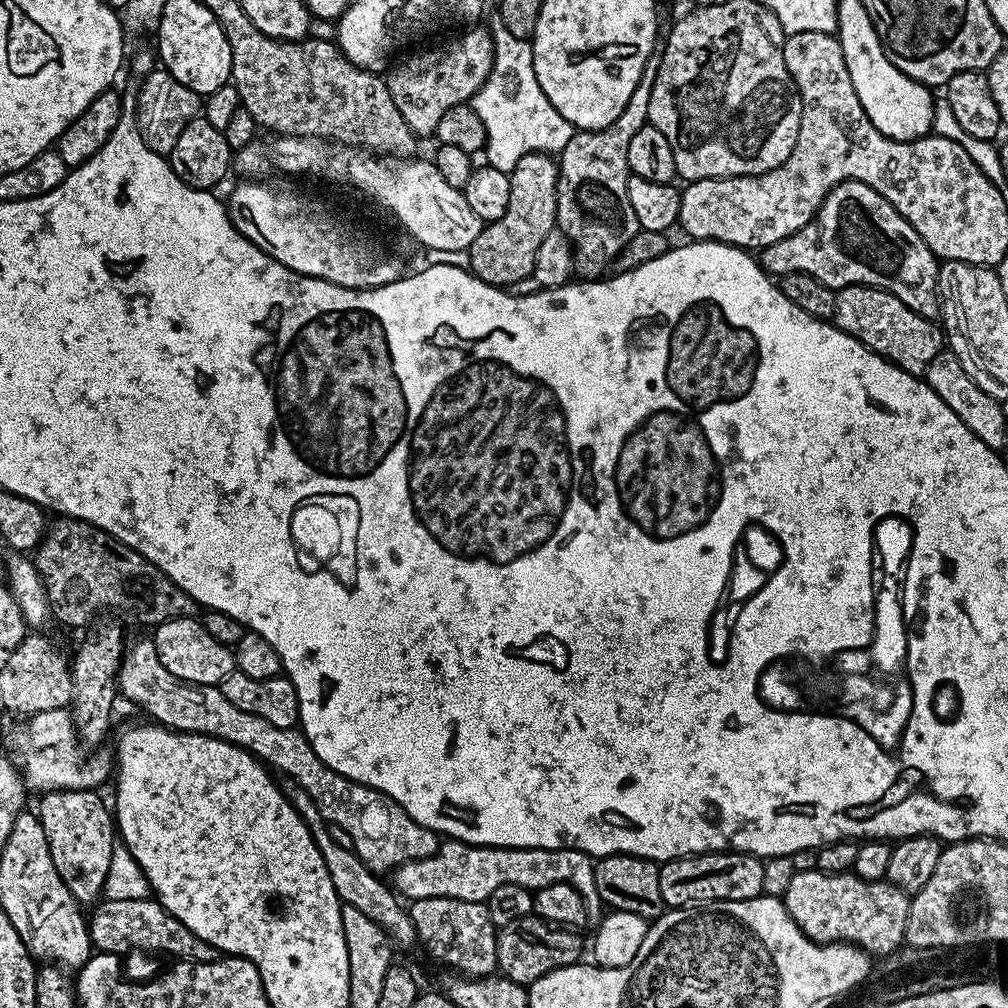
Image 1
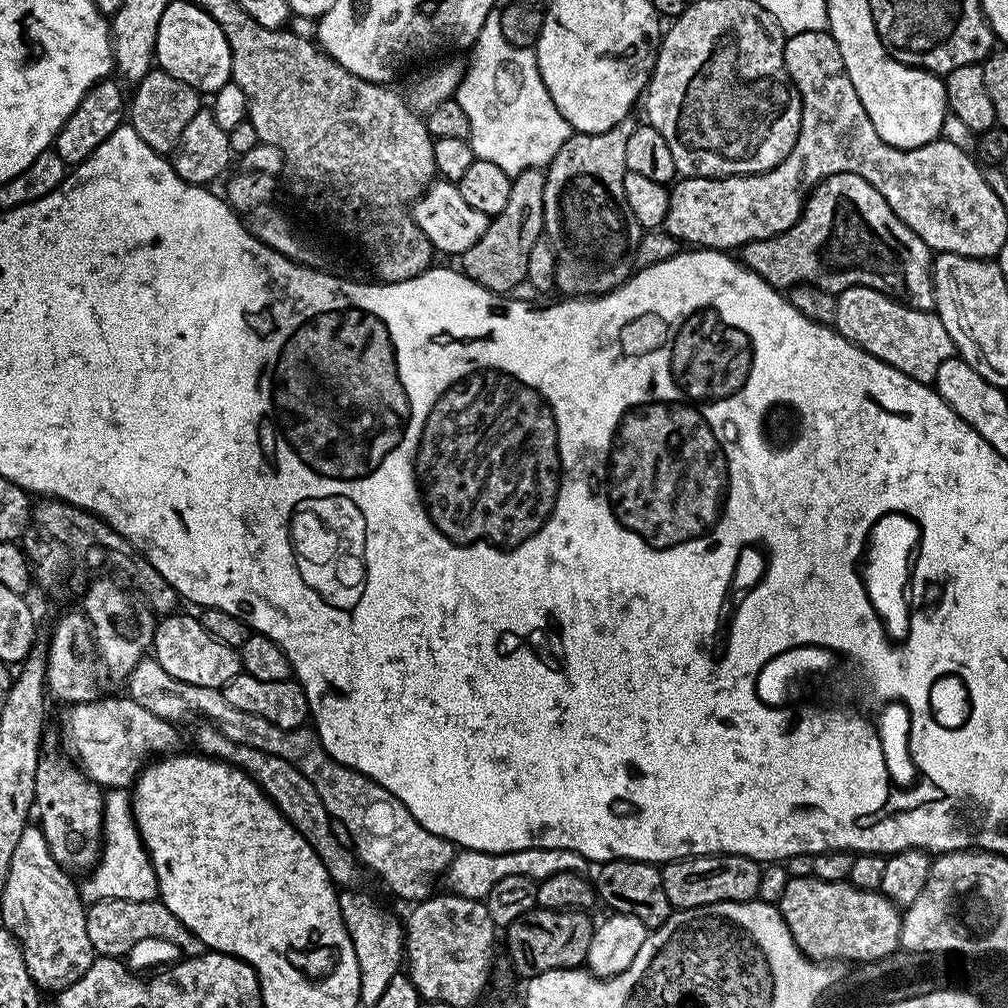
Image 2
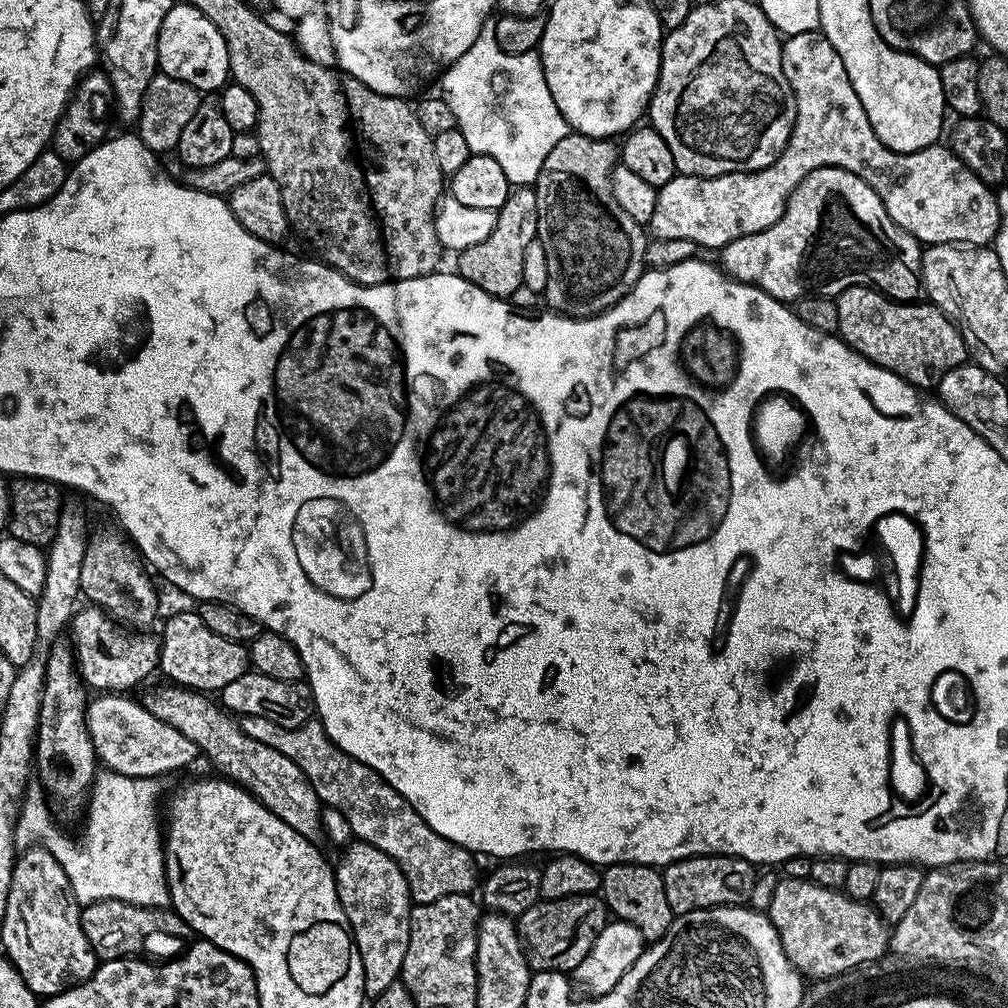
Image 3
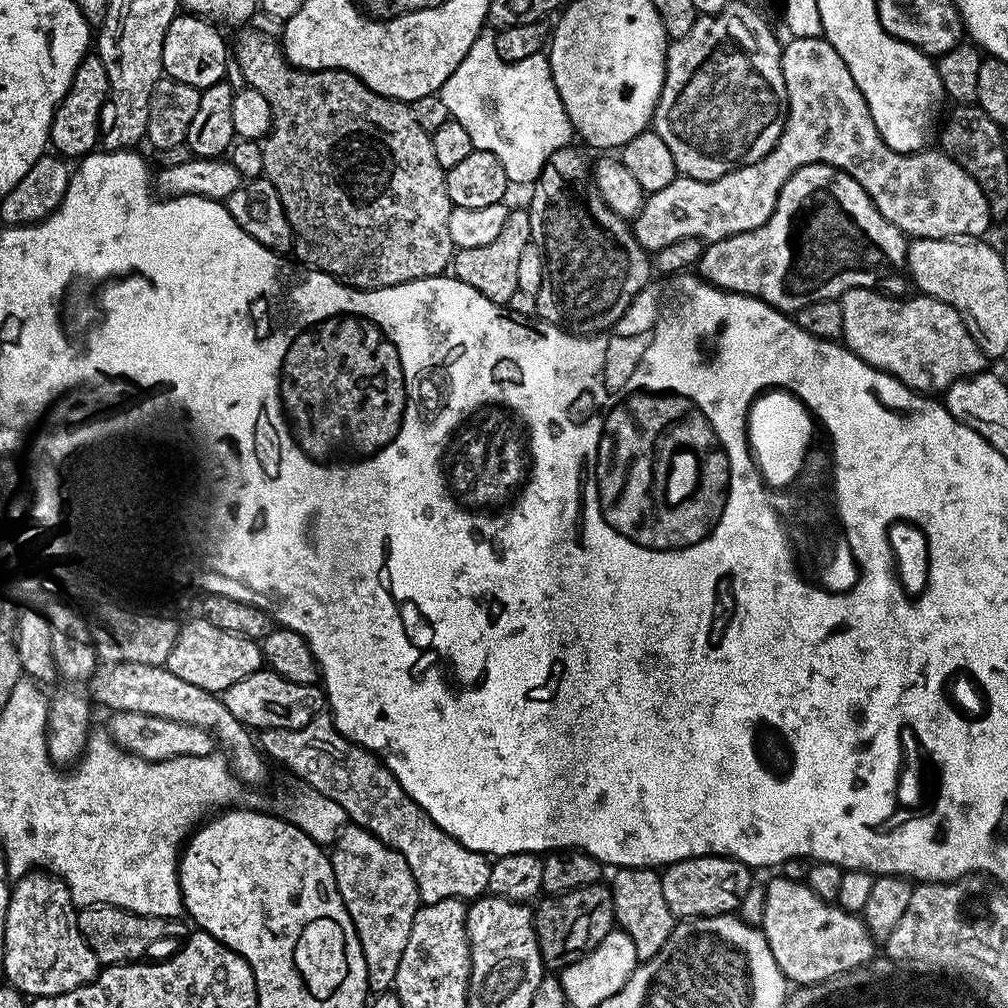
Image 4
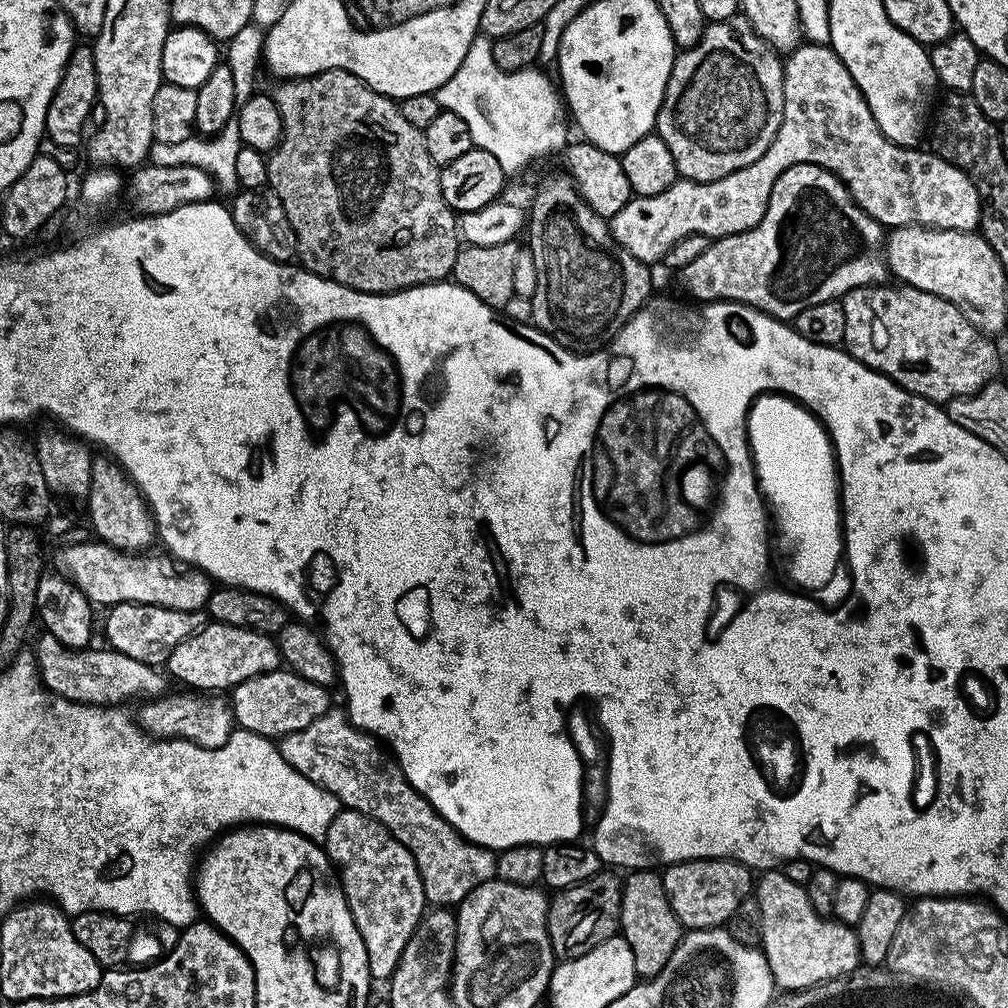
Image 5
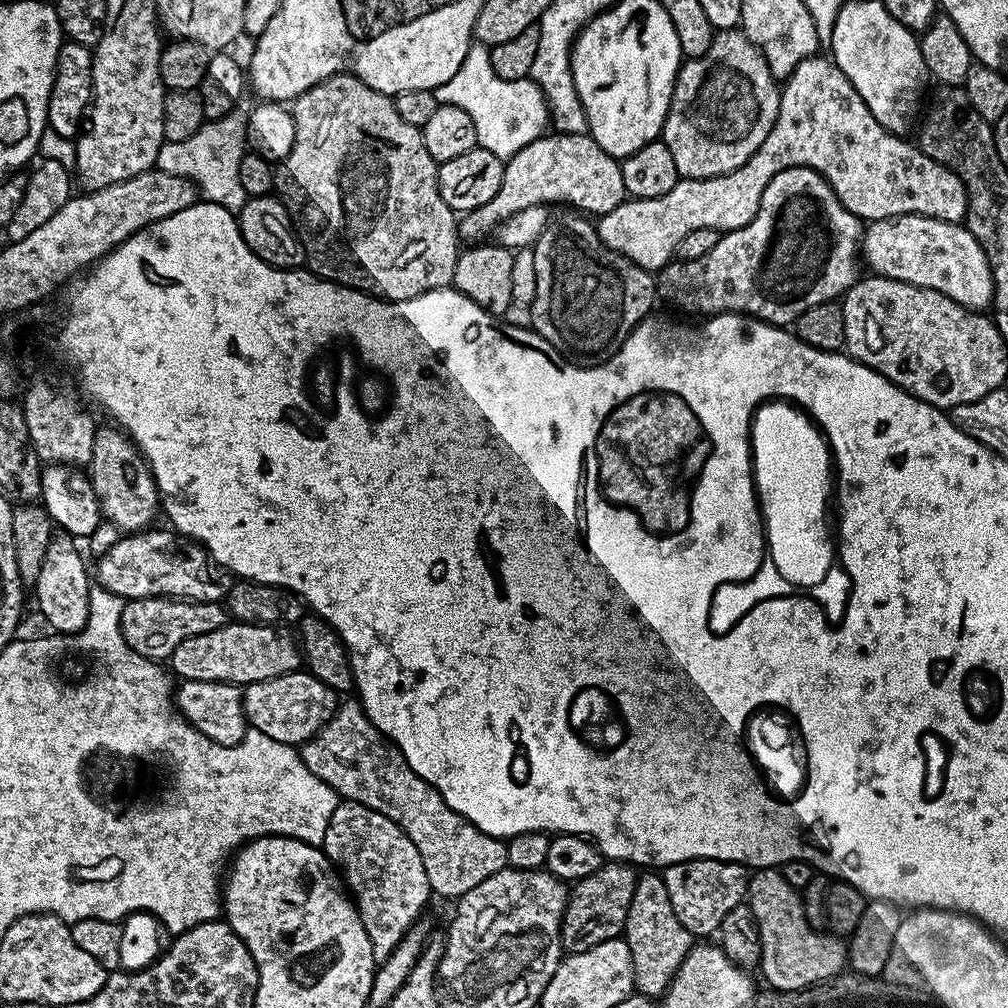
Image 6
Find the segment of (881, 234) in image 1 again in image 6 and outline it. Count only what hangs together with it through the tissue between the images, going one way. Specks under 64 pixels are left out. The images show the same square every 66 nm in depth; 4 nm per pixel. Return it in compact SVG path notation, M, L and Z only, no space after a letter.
M787 168L774 174L774 178L770 178L766 190L762 190L758 214L754 214L749 224L735 228L732 232L723 233L718 244L702 257L694 258L693 261L677 259L661 268L656 276L656 291L661 301L669 300L670 303L677 304L684 312L701 312L701 317L704 318L718 316L722 312L739 312L745 316L753 316L755 320L764 320L768 324L792 326L795 325L798 314L802 314L802 310L810 310L810 306L818 306L827 300L843 297L844 293L856 283L861 275L860 268L862 269L864 230L865 225L860 217L842 206L842 202L836 197L834 190L823 176L817 174L812 168Z

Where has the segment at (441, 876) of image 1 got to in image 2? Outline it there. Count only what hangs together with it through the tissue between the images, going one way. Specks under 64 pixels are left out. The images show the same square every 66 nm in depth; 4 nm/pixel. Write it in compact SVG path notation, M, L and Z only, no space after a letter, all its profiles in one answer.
M473 848L457 851L452 865L448 867L446 879L453 893L465 896L471 900L484 900L502 878L521 875L522 878L534 881L550 878L550 874L563 872L580 872L585 867L586 861L577 852L565 848L527 848L513 852L479 852Z

